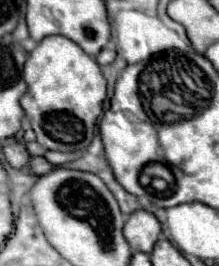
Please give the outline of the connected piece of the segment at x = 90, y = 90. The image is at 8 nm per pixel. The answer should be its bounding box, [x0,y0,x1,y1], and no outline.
[20,36,106,150]

